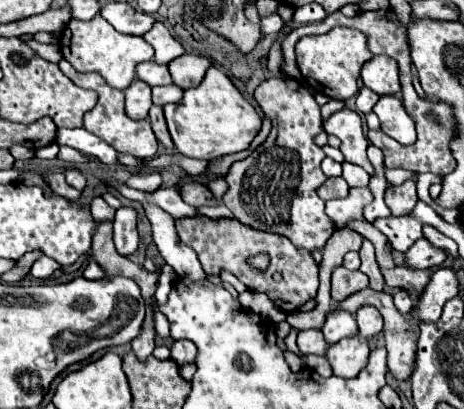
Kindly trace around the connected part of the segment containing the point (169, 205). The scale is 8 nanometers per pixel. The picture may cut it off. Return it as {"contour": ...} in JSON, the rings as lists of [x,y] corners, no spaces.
{"contour":[[[177,181],[175,185],[171,185],[169,189],[159,189],[151,195],[151,199],[145,199],[147,203],[157,203],[159,207],[163,207],[167,213],[171,213],[175,219],[181,219],[181,217],[197,217],[199,211],[191,205],[187,205],[181,195],[179,194],[179,184]]]}

